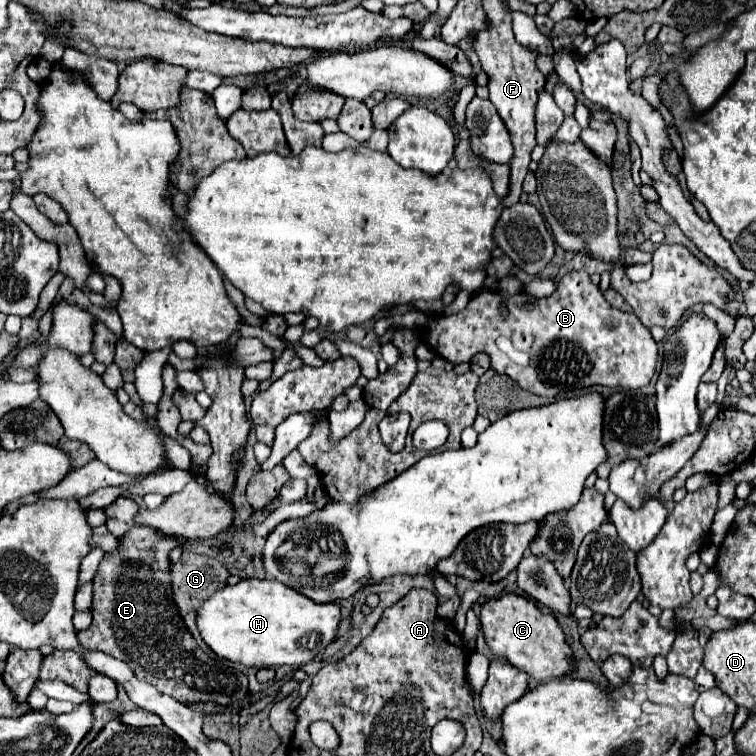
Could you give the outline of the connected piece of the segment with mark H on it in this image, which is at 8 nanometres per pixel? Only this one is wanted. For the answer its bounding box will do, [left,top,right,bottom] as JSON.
[197,580,341,666]

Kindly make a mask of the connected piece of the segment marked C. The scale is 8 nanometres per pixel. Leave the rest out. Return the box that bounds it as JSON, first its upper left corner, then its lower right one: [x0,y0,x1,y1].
[481,592,573,682]

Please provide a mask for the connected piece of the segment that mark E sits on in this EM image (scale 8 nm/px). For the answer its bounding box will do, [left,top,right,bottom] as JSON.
[77,526,249,704]

